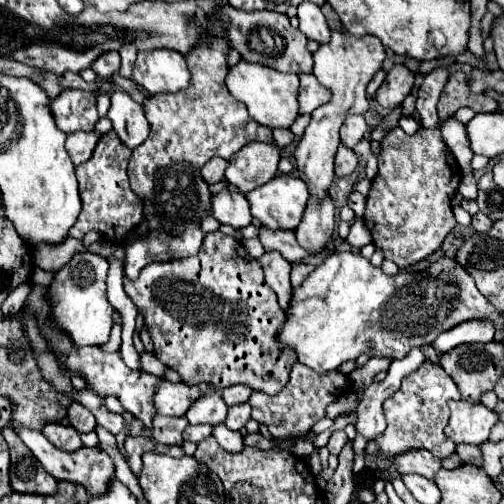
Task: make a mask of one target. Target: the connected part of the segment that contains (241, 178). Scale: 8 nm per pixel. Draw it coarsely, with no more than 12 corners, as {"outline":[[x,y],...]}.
{"outline":[[274,143],[240,149],[226,181],[248,193],[278,173]]}

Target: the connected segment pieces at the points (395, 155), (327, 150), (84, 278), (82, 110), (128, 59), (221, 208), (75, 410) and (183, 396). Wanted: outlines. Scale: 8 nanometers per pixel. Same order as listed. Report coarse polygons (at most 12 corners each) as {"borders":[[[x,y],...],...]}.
{"borders":[[[440,127],[384,135],[364,223],[408,267],[456,225]],[[332,29],[314,75],[332,99],[312,113],[294,153],[322,199],[340,127],[368,111],[366,87],[386,51],[378,37]],[[76,253],[50,293],[58,325],[82,345],[112,329],[108,261]],[[64,89],[50,107],[64,133],[92,131],[96,91]],[[132,43],[120,49],[122,67],[118,73],[130,77],[136,61],[136,45]],[[228,189],[214,195],[212,213],[220,223],[252,221],[246,197]],[[80,403],[68,407],[72,427],[80,433],[94,431],[96,419]],[[160,379],[154,393],[158,415],[184,417],[200,397],[198,385]]]}

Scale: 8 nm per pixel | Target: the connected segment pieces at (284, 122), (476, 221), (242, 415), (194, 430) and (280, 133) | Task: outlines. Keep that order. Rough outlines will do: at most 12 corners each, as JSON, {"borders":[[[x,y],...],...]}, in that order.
{"borders":[[[240,61],[228,91],[270,129],[290,127],[298,75]],[[478,211],[472,217],[472,227],[476,231],[488,231],[492,219]],[[248,403],[228,409],[226,425],[240,431],[250,421]],[[188,425],[182,437],[200,443],[210,437],[210,425]],[[274,129],[278,147],[286,147],[294,141],[290,129]]]}

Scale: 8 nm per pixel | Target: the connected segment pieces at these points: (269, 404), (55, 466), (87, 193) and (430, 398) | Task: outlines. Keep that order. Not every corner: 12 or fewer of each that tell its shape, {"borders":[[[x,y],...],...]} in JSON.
{"borders":[[[292,367],[280,393],[254,391],[252,419],[272,437],[308,433],[346,375]],[[42,431],[16,435],[58,481],[104,493],[112,459],[98,449],[56,449]],[[116,131],[76,167],[82,211],[70,237],[96,229],[124,245],[142,219],[130,153]],[[426,361],[384,401],[388,427],[374,439],[396,457],[456,445],[444,435],[460,391]]]}

